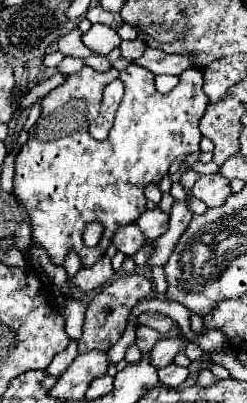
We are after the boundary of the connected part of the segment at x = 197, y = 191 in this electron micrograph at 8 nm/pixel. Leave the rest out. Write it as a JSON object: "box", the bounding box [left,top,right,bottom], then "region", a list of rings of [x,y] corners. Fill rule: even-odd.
{"box":[191,174,231,208],"region":[[[209,174],[209,176],[201,176],[195,186],[191,188],[191,196],[199,198],[201,202],[207,204],[207,208],[213,206],[221,206],[227,196],[231,194],[229,182],[225,178],[219,178],[219,174]]]}

